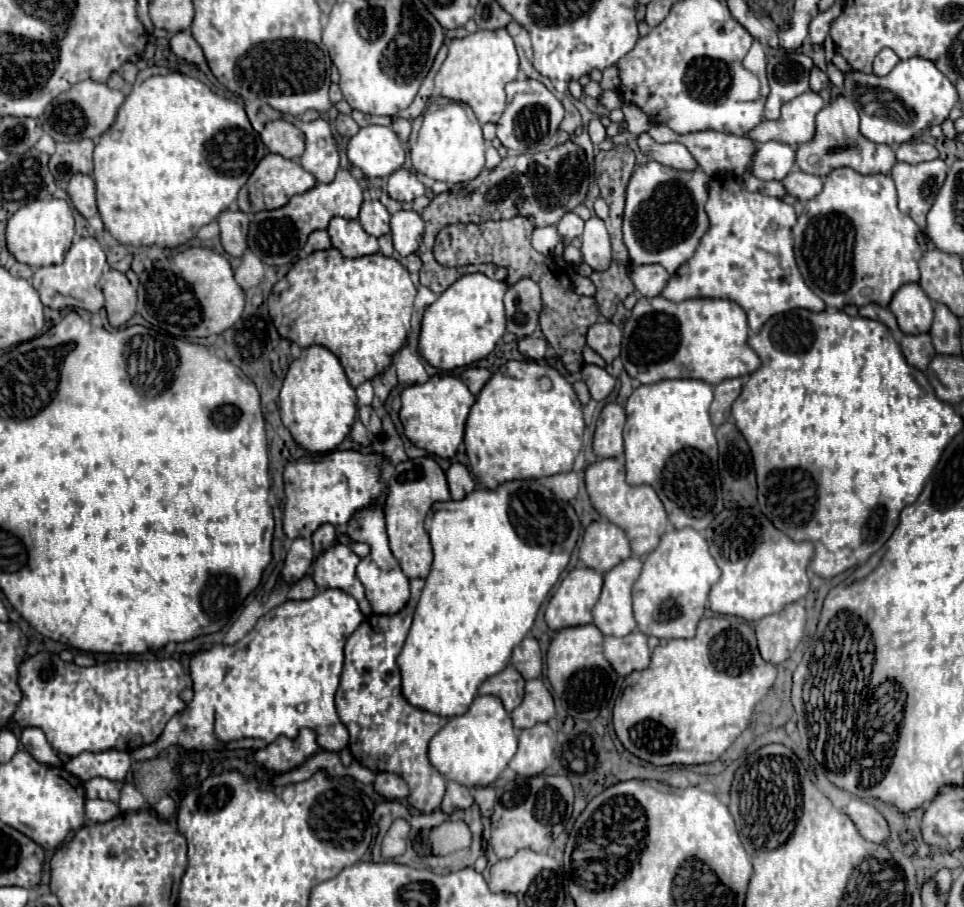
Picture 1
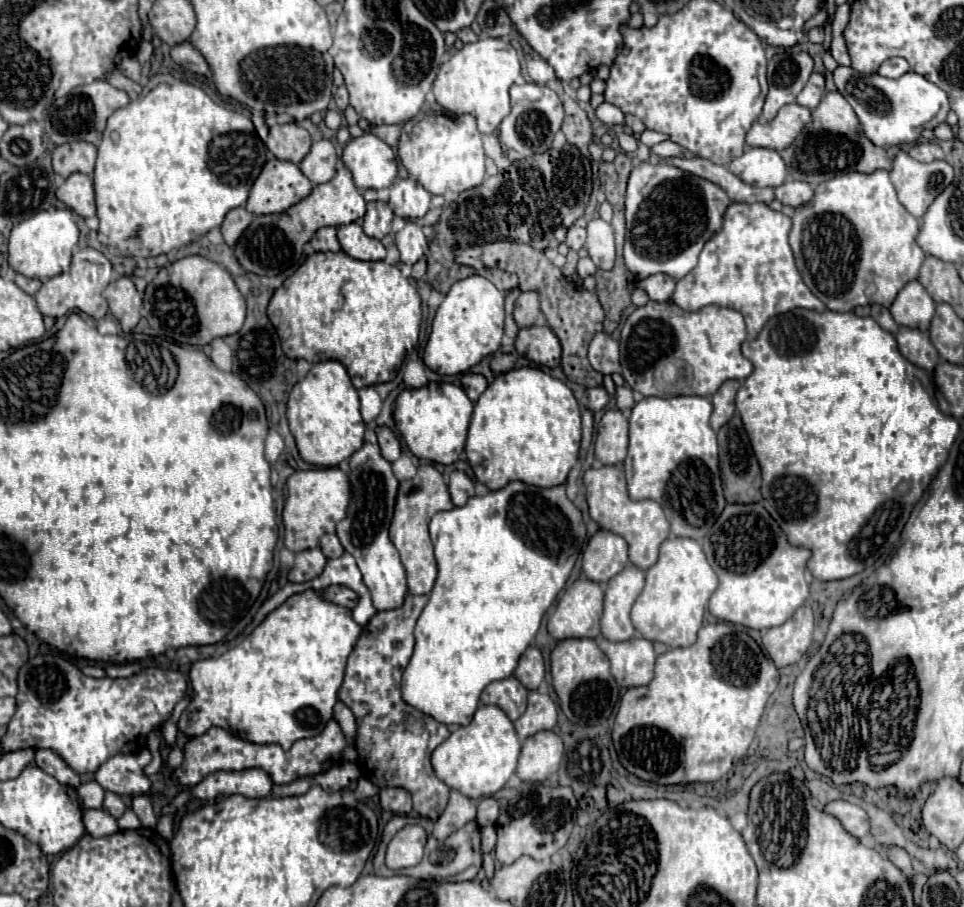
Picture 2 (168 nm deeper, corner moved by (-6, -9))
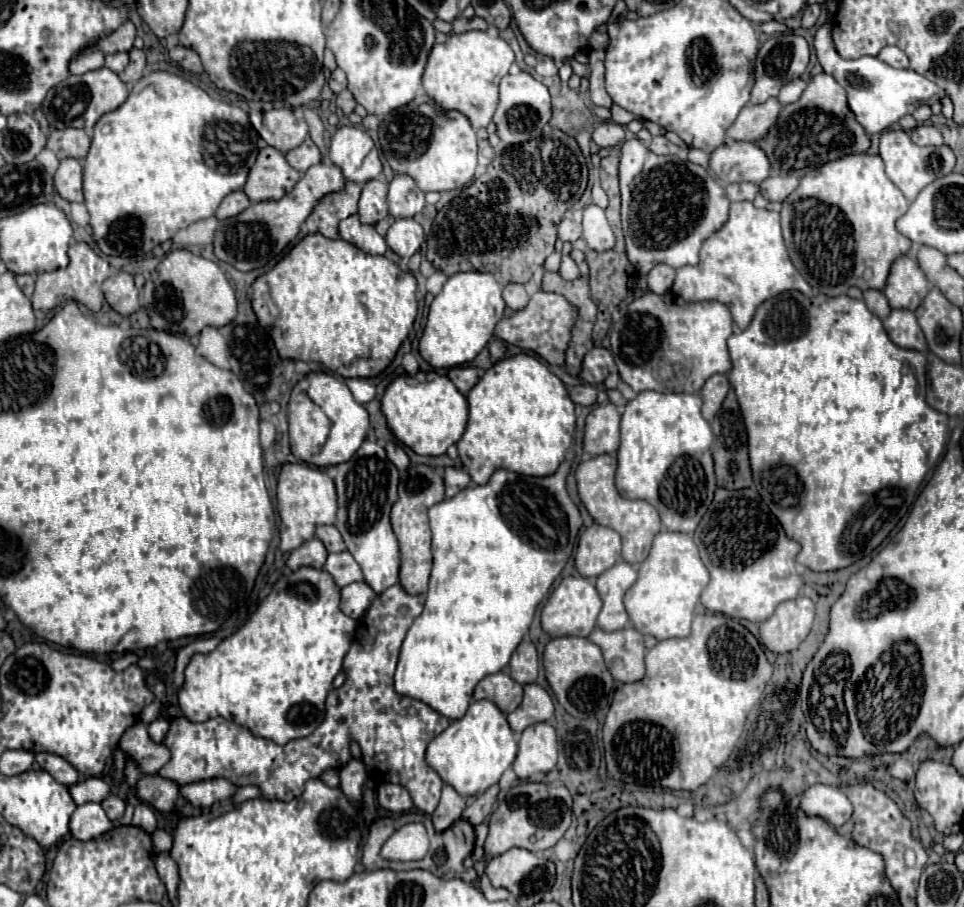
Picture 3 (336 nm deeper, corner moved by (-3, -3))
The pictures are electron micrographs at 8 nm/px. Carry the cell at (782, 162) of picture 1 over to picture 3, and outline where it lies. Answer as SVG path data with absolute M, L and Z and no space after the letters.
M727 142L709 154L709 170L723 184L761 184L769 176L769 160L753 142Z

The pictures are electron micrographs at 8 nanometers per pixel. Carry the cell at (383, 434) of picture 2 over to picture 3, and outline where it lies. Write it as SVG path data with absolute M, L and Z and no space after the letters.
M387 442L387 444L385 444L385 450L387 450L389 460L391 460L399 470L407 470L407 468L409 468L411 460L409 460L409 456L405 454L405 450L403 450L399 444L395 444L395 442Z

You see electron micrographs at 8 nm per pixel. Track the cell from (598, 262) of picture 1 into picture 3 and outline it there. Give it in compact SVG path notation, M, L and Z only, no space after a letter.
M591 204L585 208L585 216L583 216L583 238L587 240L591 250L597 252L605 252L611 250L615 244L615 236L613 230L605 218L605 210Z

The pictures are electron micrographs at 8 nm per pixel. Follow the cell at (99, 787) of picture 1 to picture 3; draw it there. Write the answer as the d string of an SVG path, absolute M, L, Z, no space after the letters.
M109 794L101 804L103 804L103 808L105 808L105 812L107 812L107 816L111 820L119 820L123 816L123 812L125 812L125 802L121 798L113 796L113 794Z

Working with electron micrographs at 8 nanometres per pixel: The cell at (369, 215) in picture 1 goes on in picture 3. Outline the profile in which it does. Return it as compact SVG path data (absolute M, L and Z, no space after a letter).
M369 180L363 184L359 198L359 220L363 224L377 224L387 216L387 182Z

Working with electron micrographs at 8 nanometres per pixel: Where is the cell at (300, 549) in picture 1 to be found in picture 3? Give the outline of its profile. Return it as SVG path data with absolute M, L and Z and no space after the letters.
M311 538L307 542L303 542L303 546L295 548L287 560L287 566L291 570L297 570L301 566L311 566L311 568L323 568L327 560L327 550L323 546L323 542L319 542L319 538Z

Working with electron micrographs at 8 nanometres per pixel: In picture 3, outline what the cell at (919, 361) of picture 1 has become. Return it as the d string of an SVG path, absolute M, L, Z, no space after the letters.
M891 310L891 314L883 320L883 328L897 346L919 352L927 350L923 330L919 328L917 318L911 310Z

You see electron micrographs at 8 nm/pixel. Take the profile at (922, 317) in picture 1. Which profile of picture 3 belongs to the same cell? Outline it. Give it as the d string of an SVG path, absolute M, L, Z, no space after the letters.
M907 254L895 258L895 262L891 264L887 284L883 288L883 294L887 296L891 308L917 310L927 292L929 282L921 272L917 260L913 260Z

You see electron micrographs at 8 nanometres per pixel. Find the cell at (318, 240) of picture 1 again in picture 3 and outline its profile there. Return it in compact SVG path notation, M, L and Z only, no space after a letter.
M345 182L343 190L325 194L313 208L307 218L307 230L321 232L327 238L339 236L339 222L349 214L357 214L357 200L361 194L361 186L355 182Z

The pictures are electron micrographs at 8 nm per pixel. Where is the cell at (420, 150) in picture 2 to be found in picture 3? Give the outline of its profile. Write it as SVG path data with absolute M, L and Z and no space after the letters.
M409 102L407 106L401 106L399 110L393 110L391 114L385 114L379 124L379 144L385 160L393 168L395 174L411 176L417 186L423 192L445 192L463 188L467 182L473 180L475 168L477 168L477 136L471 128L471 122L461 112L447 112L433 104L419 104Z

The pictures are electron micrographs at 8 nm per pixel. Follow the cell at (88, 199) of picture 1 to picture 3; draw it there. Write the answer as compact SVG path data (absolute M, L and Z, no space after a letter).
M65 158L55 172L55 190L69 202L83 202L83 166L77 158Z

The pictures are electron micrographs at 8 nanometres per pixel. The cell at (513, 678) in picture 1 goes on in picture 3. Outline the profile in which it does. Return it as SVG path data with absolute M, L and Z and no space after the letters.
M497 672L483 678L473 692L473 700L491 700L499 706L501 712L513 712L523 698L523 686L515 682L507 672Z

